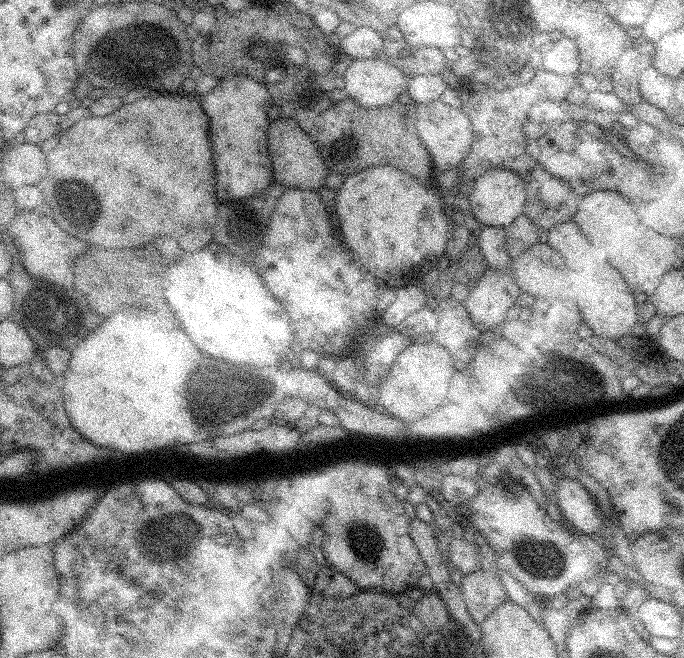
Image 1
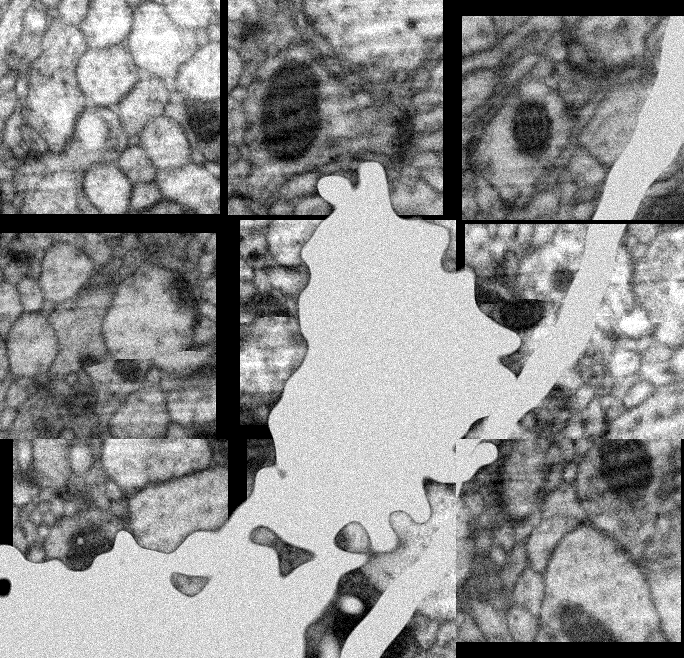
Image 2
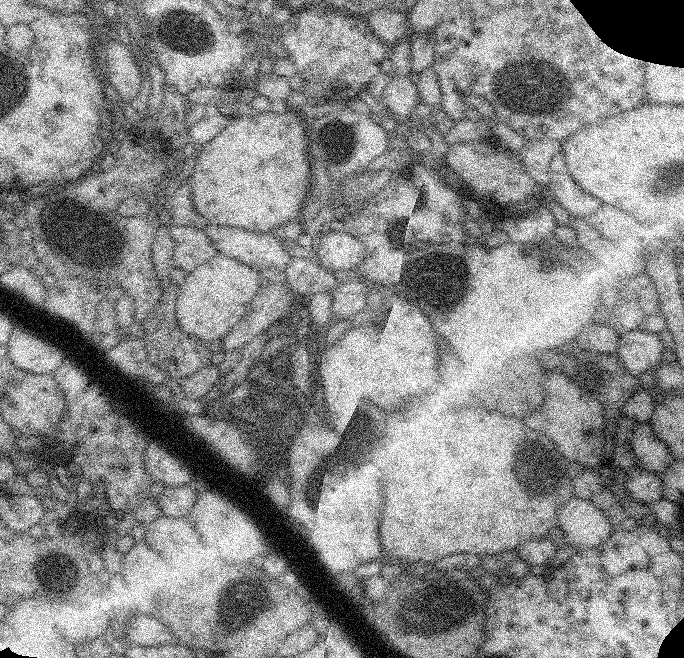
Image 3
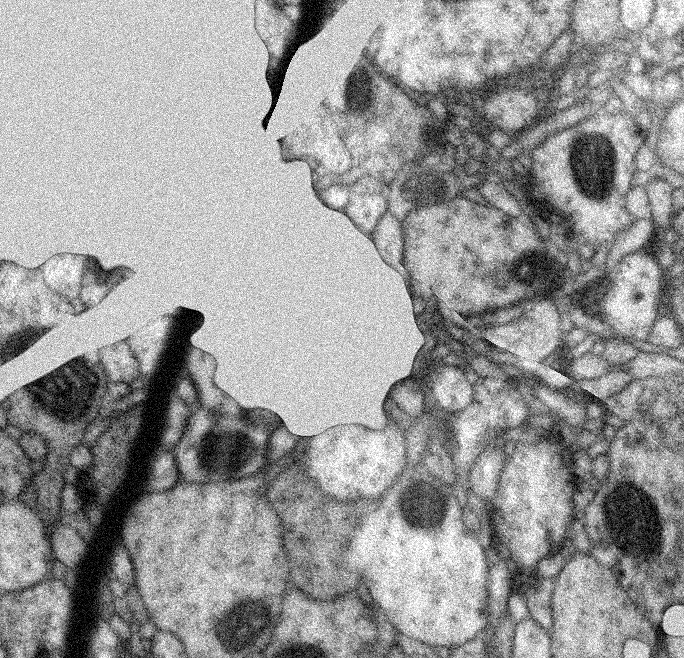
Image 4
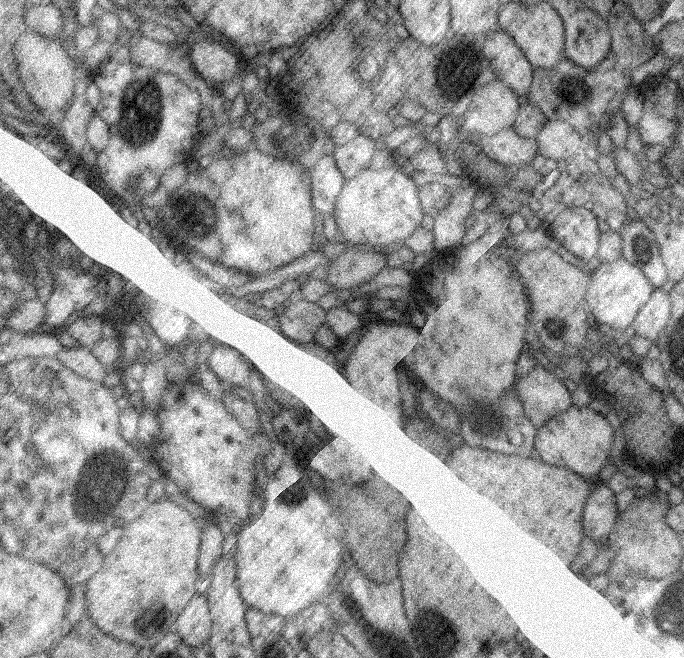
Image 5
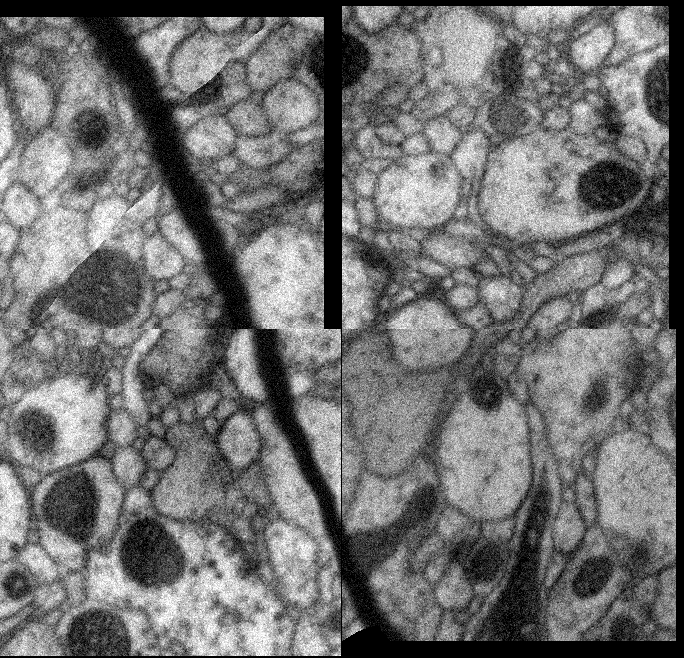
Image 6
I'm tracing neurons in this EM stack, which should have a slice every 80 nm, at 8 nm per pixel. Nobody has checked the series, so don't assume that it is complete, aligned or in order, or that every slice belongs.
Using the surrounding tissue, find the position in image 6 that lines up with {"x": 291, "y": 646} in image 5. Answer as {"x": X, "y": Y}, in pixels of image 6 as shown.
{"x": 466, "y": 556}

